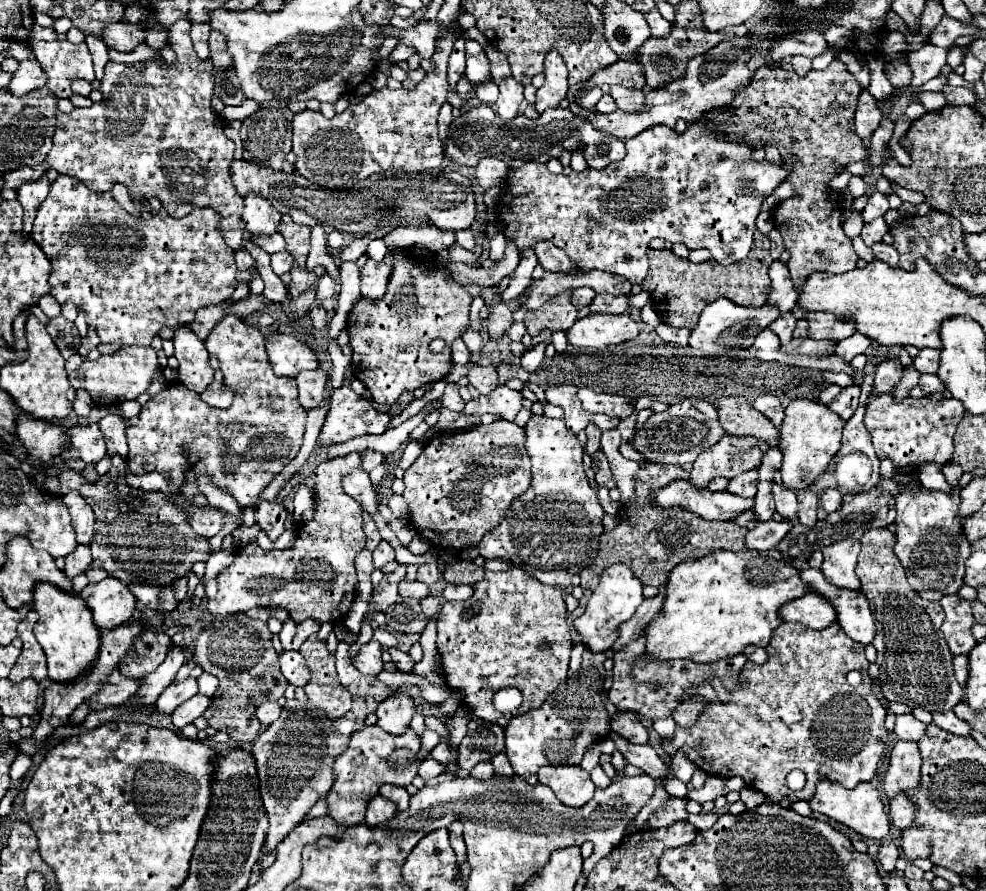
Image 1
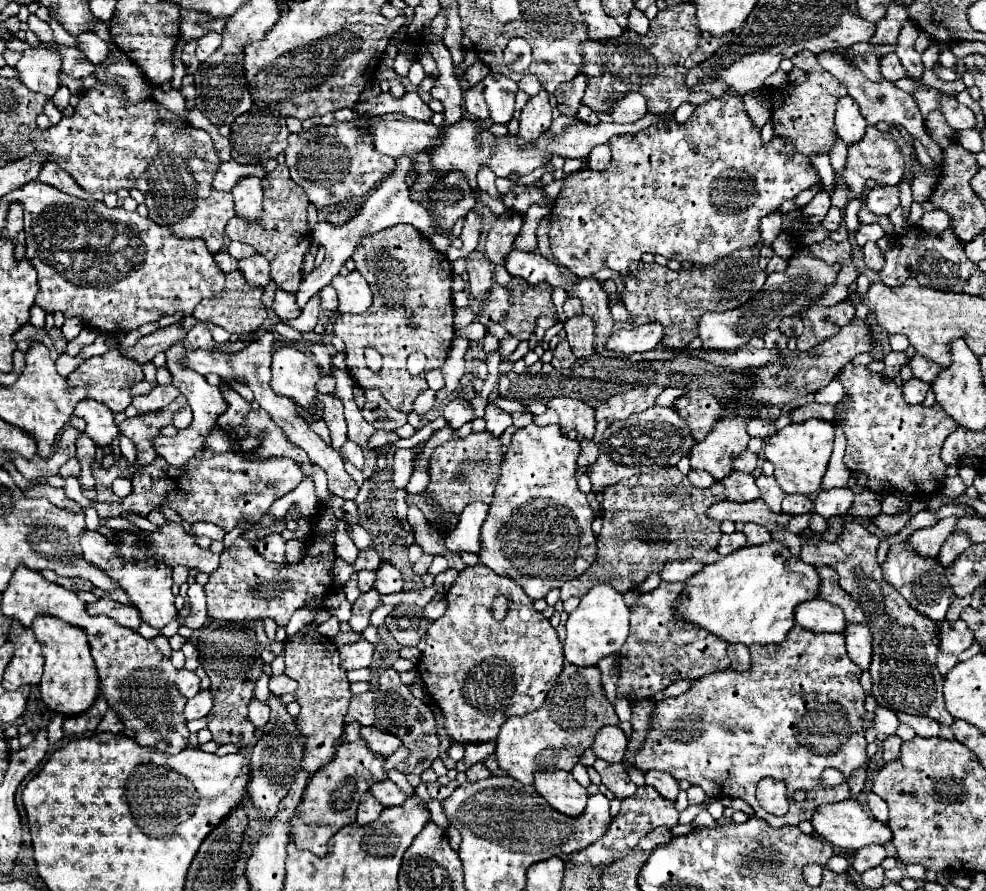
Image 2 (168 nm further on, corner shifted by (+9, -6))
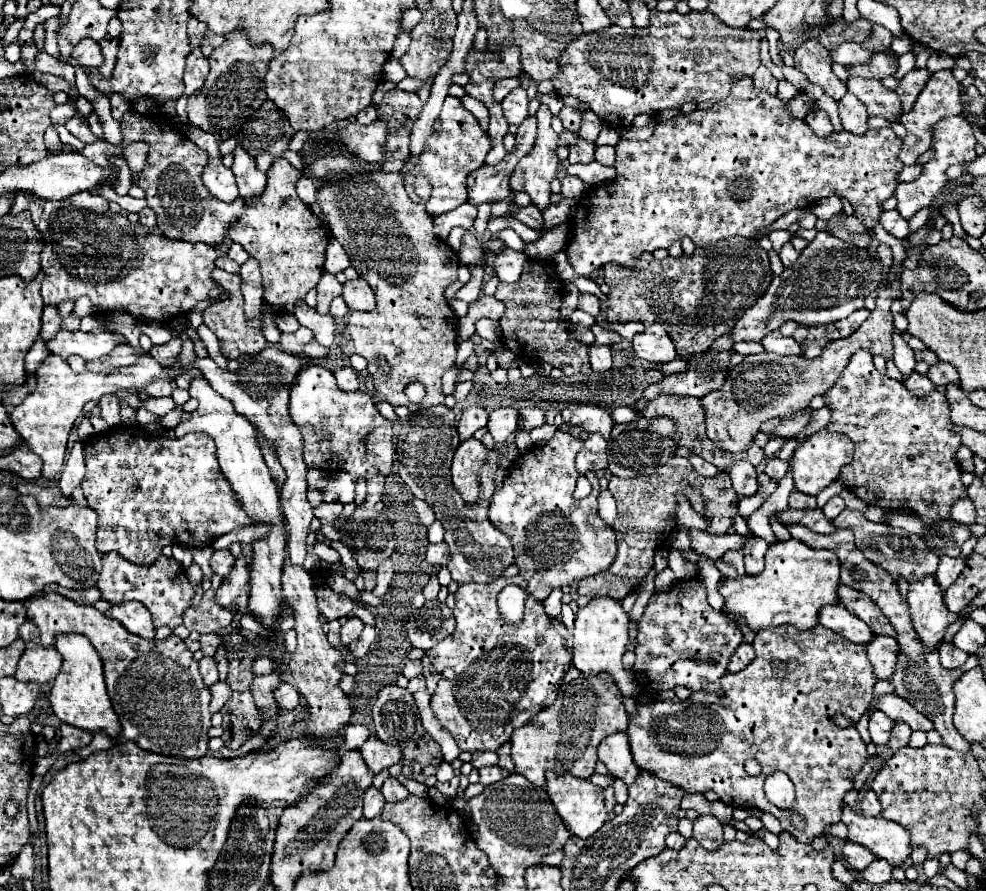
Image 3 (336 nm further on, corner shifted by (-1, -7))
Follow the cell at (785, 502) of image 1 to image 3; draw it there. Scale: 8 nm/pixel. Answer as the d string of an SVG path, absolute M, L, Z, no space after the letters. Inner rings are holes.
M774 457L774 459L766 459L766 471L764 471L764 473L766 473L768 477L780 481L780 479L784 477L786 469L788 469L788 463L786 463L786 461L780 461L778 457Z

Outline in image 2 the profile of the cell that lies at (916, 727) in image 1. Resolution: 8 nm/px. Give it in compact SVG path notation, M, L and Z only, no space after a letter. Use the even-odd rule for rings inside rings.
M878 706L876 708L876 718L874 718L874 726L878 730L878 740L886 740L888 736L896 734L896 728L898 728L898 716L894 710L888 710L888 708L882 708Z

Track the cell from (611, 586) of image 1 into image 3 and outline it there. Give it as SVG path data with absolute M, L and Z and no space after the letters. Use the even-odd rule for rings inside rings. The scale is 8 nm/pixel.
M596 597L586 607L582 607L576 615L574 623L574 645L572 645L572 663L578 671L586 675L610 673L622 695L636 697L639 684L631 672L622 667L622 655L626 653L628 643L628 615L624 613L620 601L610 597Z

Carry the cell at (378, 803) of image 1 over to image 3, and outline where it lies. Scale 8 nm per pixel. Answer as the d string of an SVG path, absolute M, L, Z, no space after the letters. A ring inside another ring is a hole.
M370 787L366 791L366 795L364 795L364 817L366 819L378 817L380 811L382 811L382 807L384 807L384 803L386 803L384 795L376 787Z

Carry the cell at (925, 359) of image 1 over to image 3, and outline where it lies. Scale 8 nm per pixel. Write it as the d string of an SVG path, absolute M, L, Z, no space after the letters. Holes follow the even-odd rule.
M936 363L936 365L932 365L930 367L930 371L928 371L928 379L938 387L938 385L952 385L952 383L956 383L956 385L960 385L960 377L958 377L958 373L956 373L956 369L952 367L952 365L948 365L948 363Z

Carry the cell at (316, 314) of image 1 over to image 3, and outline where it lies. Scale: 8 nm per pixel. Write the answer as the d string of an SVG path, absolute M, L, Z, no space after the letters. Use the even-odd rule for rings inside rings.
M324 273L316 289L318 289L316 311L318 313L328 313L328 307L330 307L332 299L336 299L342 293L342 285L338 283L338 279L332 273Z

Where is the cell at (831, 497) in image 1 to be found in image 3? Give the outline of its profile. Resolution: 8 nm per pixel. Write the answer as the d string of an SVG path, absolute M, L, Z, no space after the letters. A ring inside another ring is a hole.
M832 497L824 507L822 507L822 511L824 511L824 515L828 517L828 519L836 519L842 511L846 509L846 505L844 505L844 499L842 497Z

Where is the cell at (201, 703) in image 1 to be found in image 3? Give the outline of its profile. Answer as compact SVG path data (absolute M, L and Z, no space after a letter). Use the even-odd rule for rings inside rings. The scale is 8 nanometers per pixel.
M216 681L212 687L210 687L210 693L212 693L212 703L210 703L210 711L216 713L224 707L224 703L230 699L232 695L232 689L228 687L226 681Z

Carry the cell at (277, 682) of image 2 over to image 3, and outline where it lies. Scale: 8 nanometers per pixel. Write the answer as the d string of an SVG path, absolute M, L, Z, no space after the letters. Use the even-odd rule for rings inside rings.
M286 681L276 689L274 697L276 697L276 703L280 705L280 711L282 713L288 713L288 711L296 709L298 707L298 701L300 701L298 691L290 683L286 683Z

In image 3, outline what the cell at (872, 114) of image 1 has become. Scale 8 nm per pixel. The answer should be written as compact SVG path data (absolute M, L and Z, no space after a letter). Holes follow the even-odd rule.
M846 93L840 101L838 101L838 111L840 111L840 121L842 127L864 135L866 133L866 121L868 121L868 113L866 113L866 105L860 103L860 99L852 93Z

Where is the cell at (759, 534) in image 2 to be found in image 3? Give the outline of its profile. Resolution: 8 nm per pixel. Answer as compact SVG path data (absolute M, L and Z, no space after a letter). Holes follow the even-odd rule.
M750 537L744 545L744 563L746 575L756 575L764 569L764 555L768 551L768 543L760 537Z

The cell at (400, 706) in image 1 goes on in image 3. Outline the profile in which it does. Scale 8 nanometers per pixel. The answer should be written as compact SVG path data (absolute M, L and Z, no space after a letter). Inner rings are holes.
M372 735L364 743L364 747L360 749L360 753L362 753L362 757L364 757L364 761L366 761L366 765L368 765L368 769L372 773L380 773L382 769L392 767L402 757L402 753L400 753L398 747L382 743L380 739L376 739L376 735Z

